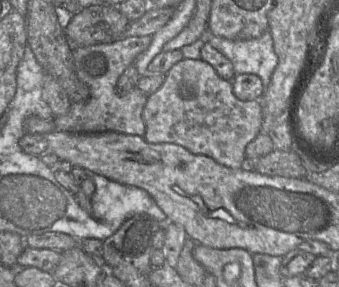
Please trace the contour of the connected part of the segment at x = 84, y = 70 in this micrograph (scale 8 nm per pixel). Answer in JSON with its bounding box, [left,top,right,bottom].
[53,36,152,136]

